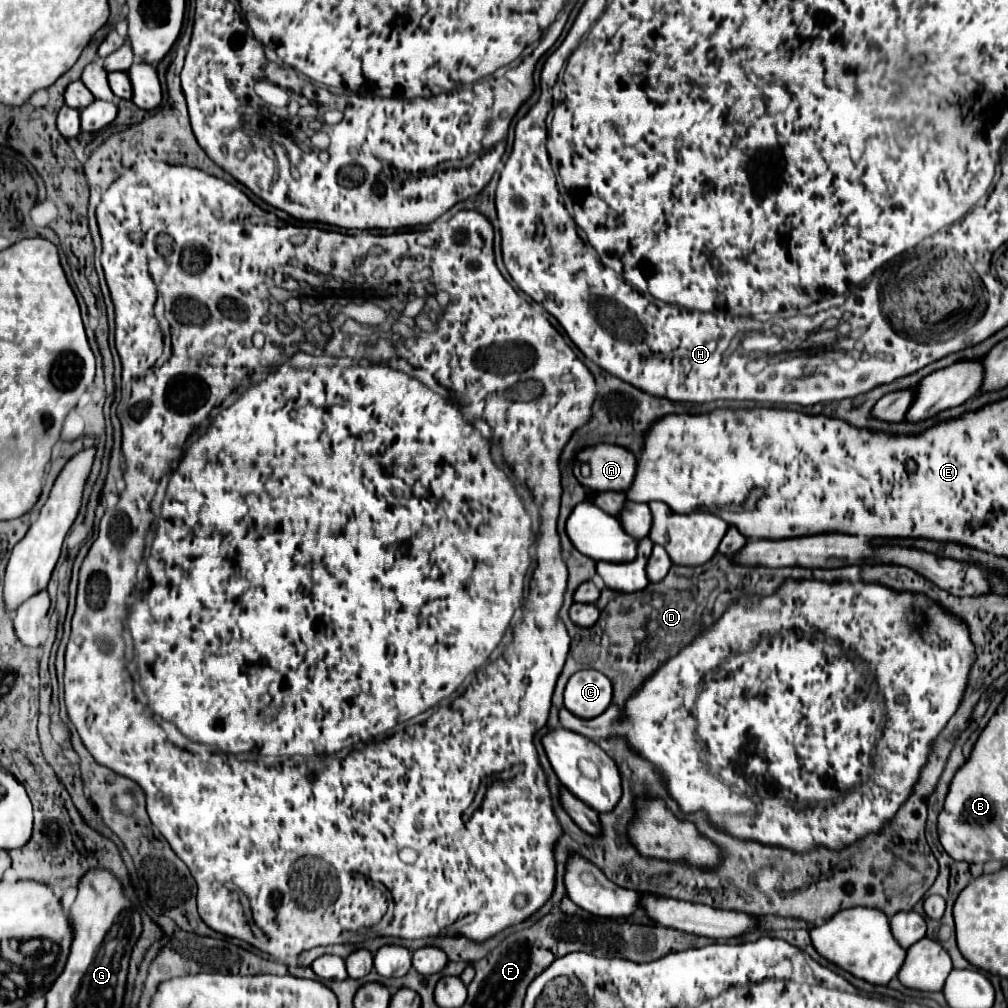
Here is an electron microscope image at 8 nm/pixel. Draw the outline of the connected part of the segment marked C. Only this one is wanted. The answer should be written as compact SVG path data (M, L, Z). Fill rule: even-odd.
M595 669L577 671L565 687L565 707L577 717L597 717L611 705L611 681Z

